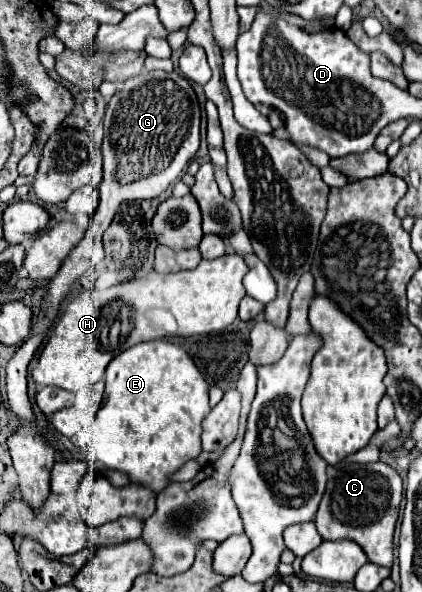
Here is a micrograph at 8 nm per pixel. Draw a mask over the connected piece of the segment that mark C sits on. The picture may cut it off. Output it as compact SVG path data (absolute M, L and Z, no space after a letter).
M360 463L342 465L334 477L328 479L324 499L316 513L316 527L322 539L338 541L350 539L356 541L368 561L380 567L392 567L392 537L398 521L400 501L404 495L402 479L388 463L370 463L362 467Z

